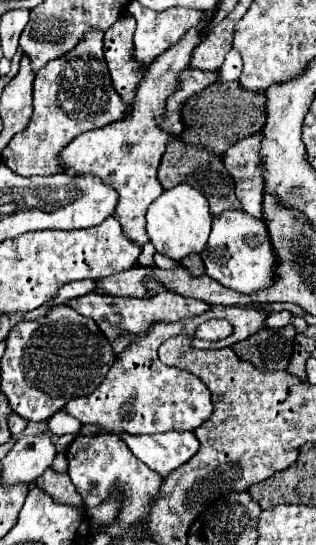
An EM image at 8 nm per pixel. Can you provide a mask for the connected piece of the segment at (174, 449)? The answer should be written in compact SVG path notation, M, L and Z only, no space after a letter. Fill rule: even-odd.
M178 431L158 435L122 433L122 441L128 445L130 451L134 451L135 457L162 477L168 477L170 471L190 461L198 451L198 439L194 433Z

